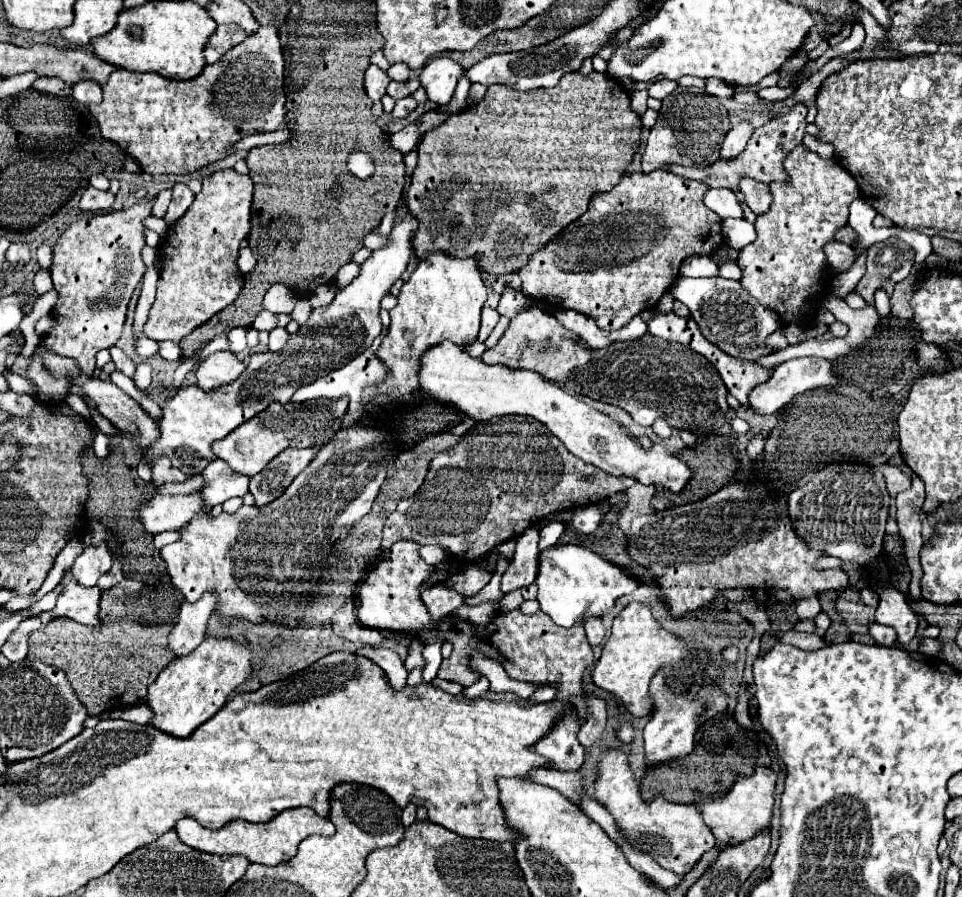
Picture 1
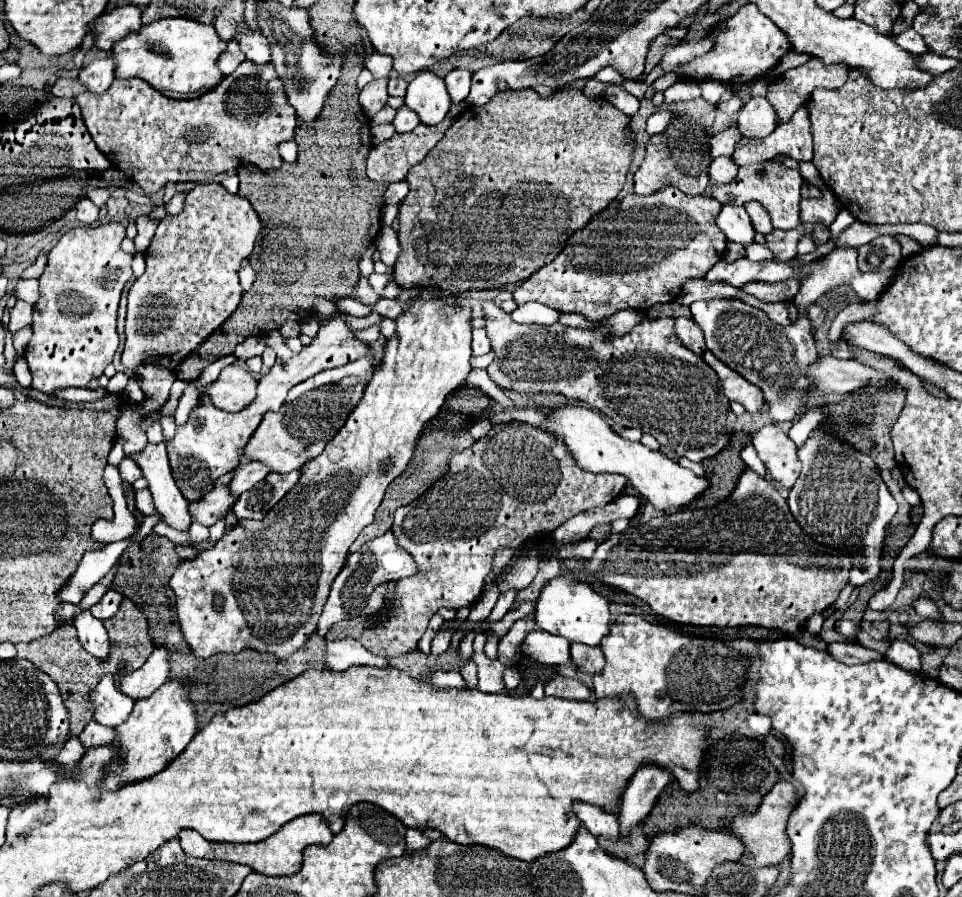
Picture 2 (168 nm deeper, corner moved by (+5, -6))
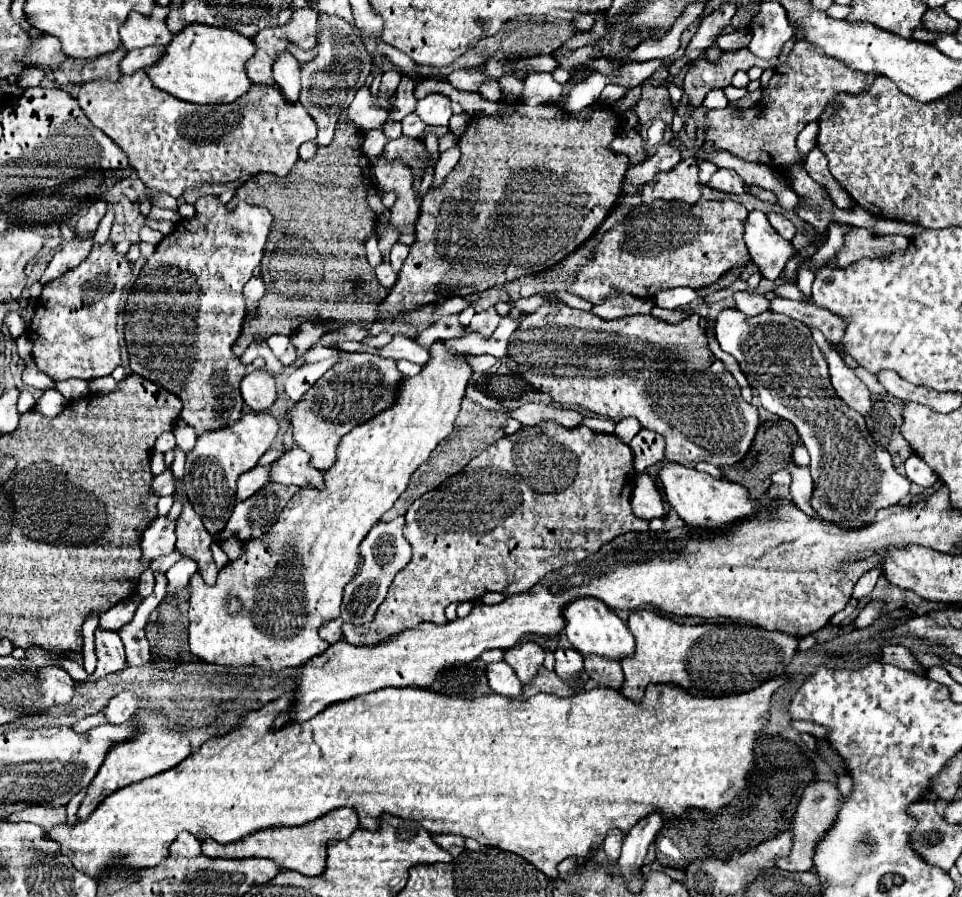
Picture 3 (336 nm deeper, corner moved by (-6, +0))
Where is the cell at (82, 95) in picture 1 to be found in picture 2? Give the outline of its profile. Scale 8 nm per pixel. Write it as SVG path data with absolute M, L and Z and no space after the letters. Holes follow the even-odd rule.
M98 59L92 61L90 65L82 67L78 73L78 79L86 85L86 89L90 93L104 93L110 83L114 81L114 67L112 67L112 59Z

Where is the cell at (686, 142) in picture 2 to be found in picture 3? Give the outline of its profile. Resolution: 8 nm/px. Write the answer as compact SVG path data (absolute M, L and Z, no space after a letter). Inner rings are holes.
M683 159L671 173L659 173L659 177L651 181L651 185L643 187L643 205L651 205L655 199L695 205L701 197L697 171L697 159Z

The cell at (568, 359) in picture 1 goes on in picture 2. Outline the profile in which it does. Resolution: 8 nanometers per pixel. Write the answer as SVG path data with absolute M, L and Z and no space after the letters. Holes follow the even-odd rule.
M492 301L484 303L486 329L496 351L496 359L488 365L490 379L502 387L528 395L560 393L570 401L584 401L590 409L598 409L606 417L614 419L620 427L636 427L650 433L660 441L662 453L670 459L688 457L690 461L704 461L720 453L734 433L736 417L730 411L730 401L722 395L720 379L708 363L698 355L692 355L672 331L672 317L646 319L630 333L616 339L604 339L602 331L574 329L560 323L554 325L522 325L514 323L508 313L496 307Z

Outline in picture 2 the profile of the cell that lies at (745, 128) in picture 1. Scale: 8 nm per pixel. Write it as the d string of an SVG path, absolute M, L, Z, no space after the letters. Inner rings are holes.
M722 155L722 157L716 157L712 161L708 175L710 175L712 181L718 181L718 183L726 181L728 183L728 181L732 181L736 177L736 171L738 171L738 163L732 157Z

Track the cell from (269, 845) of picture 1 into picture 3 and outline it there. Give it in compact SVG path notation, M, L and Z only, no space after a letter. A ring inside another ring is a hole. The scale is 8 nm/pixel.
M337 809L313 823L299 827L269 827L255 833L249 833L241 841L231 845L219 845L217 841L203 841L203 853L207 857L223 857L223 859L243 859L243 857L267 857L273 859L279 867L299 871L303 875L321 875L325 871L327 859L327 841L331 839L347 839L355 829L359 829L359 815L355 809Z

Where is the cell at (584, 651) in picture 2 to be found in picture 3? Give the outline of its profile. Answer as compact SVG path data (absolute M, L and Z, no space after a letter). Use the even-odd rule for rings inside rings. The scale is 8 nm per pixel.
M585 657L585 669L601 687L619 691L623 685L623 669L617 661L603 661L603 657Z

